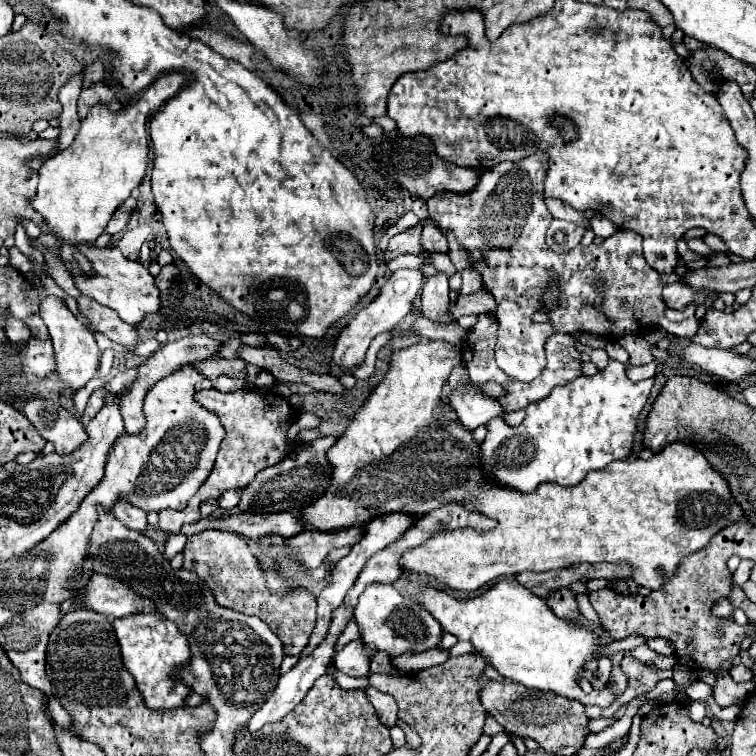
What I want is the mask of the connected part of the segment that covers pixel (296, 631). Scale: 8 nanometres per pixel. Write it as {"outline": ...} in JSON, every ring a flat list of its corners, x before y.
{"outline":[[210,529,210,531,202,531,198,535,192,535,192,537,188,537,188,543,186,543,182,555,184,555,184,569,194,571,200,579,206,581,206,585,214,593,218,605,230,607,230,609,246,613,246,615,256,615,264,623,268,623,272,633,276,633,278,639,282,641,284,655,302,653,302,649,306,647,306,643,312,635,312,629,316,625,316,599,308,589,304,589,304,587,292,589,292,591,288,591,286,597,272,595,266,589,266,581,260,573,256,557,252,555,250,547,246,545,246,539,236,533]]}

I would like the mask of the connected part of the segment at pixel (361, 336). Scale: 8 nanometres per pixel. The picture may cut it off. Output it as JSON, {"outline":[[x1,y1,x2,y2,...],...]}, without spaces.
{"outline":[[398,269,390,275,388,283,382,287,380,295,362,311,358,311,358,315,350,321,350,325,340,333,336,347,334,347,334,357,330,361,330,375,340,377,340,375,348,375,354,367,358,367,364,361,364,355,368,351,370,341,384,331,390,331,398,325,400,319,404,319,410,309,412,309,412,301,414,297,420,293,422,289,422,273,416,269]]}

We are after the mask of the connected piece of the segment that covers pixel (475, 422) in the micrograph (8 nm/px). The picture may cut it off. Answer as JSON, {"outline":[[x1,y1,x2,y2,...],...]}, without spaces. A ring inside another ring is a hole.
{"outline":[[472,389,452,391,450,397,448,397,448,403,456,411,460,425,464,429,468,429,468,431,476,429,478,425,486,425,494,417,504,415,502,407,496,401,492,401,492,399,484,397,484,395,478,395]]}

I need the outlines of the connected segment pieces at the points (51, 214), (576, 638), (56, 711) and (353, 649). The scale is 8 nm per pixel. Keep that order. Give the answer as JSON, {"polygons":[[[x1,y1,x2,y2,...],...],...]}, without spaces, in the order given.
{"polygons":[[[170,71,170,73,160,75,148,89,144,89,140,93,140,97,134,103,122,107,120,111,112,111,104,103,98,103,90,109,88,117,80,125,80,131,78,131,74,143,68,149,56,153,48,161,44,161,44,165,38,171,40,183,38,183,38,193,32,199,32,207,44,217,50,233,54,233,58,239,62,239,70,245,96,241,96,237,108,225,116,207,130,197,130,191,140,185,140,181,146,173,146,165,148,165,148,131,146,130,148,116,156,113,168,101,168,97,174,97,184,85,186,85,184,75,180,71]],[[502,579,482,595,470,599,458,599,430,583,420,583,416,587,416,597,446,633,458,637,458,641,470,641,474,653,484,657,506,679,522,683,528,689,550,691,582,701,582,705,608,707,616,699,614,691,608,687,584,693,580,685,576,685,582,665,594,657,598,649,596,637,584,627,556,617,544,599,524,589,514,579]],[[54,697,50,699,50,713,52,713,52,719,56,721,56,725,60,725,60,727,66,729,68,733,76,735,76,733,72,731,72,727,70,727,70,717,68,717,68,713,60,707,60,703,58,703]],[[362,641,348,643,336,657,334,665,338,671,350,675,350,677,362,677,370,673,370,659,362,647]]]}

